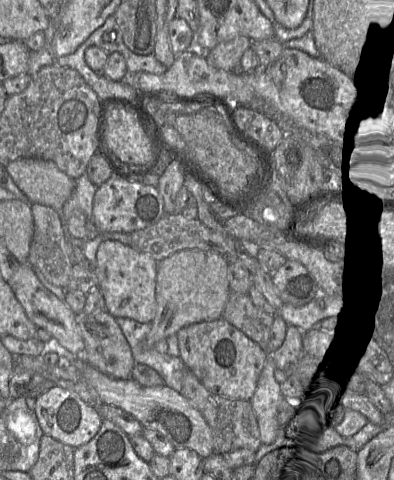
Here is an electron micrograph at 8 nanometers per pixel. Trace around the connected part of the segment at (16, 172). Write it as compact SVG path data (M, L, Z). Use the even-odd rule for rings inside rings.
M25 157L11 161L5 171L32 203L60 211L75 188L75 179L50 160Z

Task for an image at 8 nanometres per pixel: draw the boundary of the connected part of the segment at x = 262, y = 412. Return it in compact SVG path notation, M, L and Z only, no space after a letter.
M267 355L256 390L249 400L257 419L260 440L263 444L273 443L278 437L280 429L277 416L285 404L280 383L274 376L275 370L274 359Z

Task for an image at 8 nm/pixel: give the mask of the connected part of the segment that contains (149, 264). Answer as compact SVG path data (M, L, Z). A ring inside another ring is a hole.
M103 240L96 254L95 272L106 310L115 318L130 318L140 323L151 323L156 313L157 264L149 254L116 240Z

